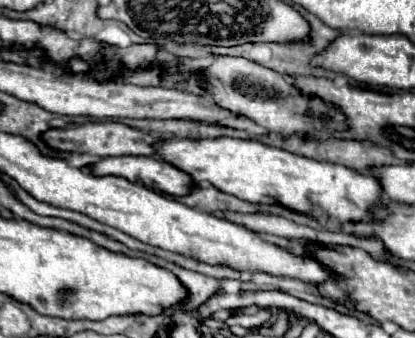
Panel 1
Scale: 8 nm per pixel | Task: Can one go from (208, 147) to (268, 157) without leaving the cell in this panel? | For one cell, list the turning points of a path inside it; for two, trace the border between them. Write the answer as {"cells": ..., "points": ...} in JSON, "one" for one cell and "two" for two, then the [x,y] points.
{"cells":"one","points":[[222,155],[241,162],[263,163]]}

